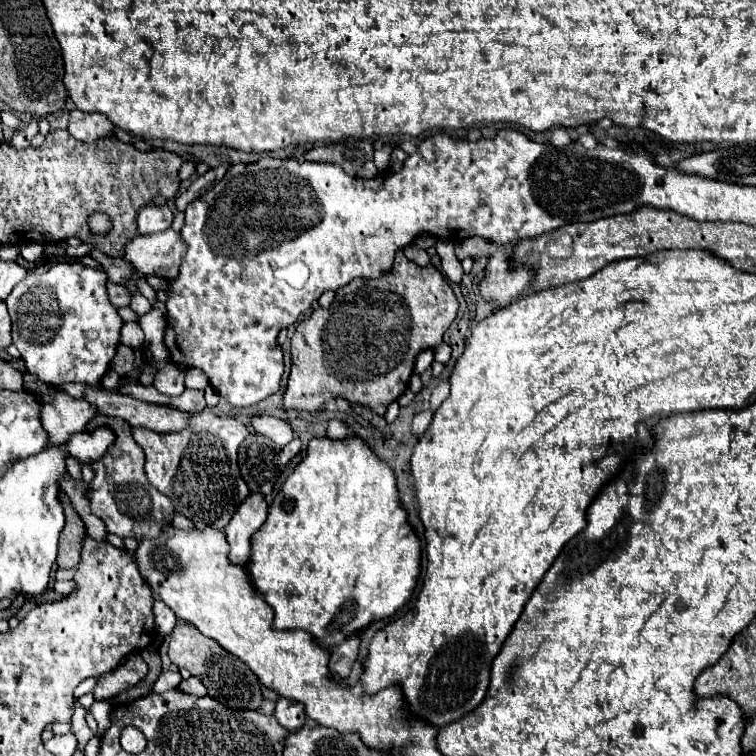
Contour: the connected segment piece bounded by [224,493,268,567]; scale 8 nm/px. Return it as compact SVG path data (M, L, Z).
M250 493L242 505L236 509L234 517L226 525L226 541L230 545L228 557L236 565L246 565L250 557L250 537L260 529L260 525L266 521L268 505L264 501L262 493Z

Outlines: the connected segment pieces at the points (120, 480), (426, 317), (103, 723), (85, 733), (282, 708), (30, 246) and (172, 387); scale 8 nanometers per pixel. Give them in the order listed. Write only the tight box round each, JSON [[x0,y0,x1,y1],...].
[[86,415,174,539],[282,251,458,417],[89,701,111,737],[70,699,94,755],[276,697,306,733],[20,243,42,263],[154,363,184,397]]

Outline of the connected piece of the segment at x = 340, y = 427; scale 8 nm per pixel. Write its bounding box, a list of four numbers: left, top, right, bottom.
[328,419,348,439]

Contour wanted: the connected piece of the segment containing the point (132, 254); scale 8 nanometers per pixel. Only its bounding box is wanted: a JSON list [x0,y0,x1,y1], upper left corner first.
[122,229,186,279]

